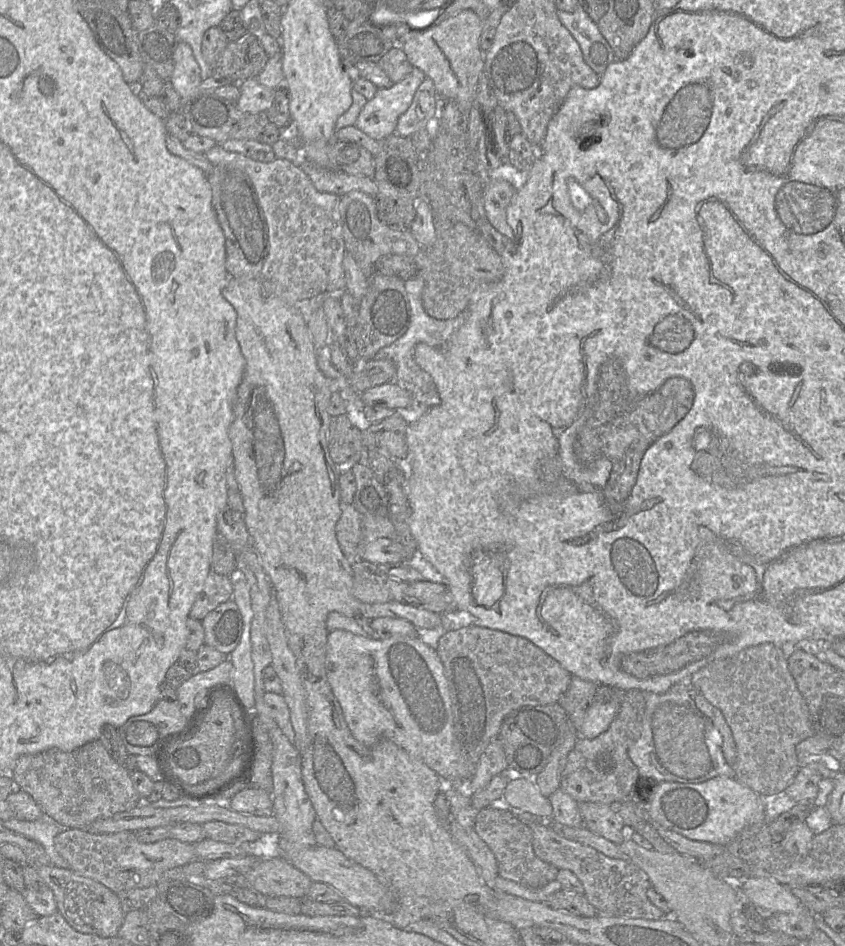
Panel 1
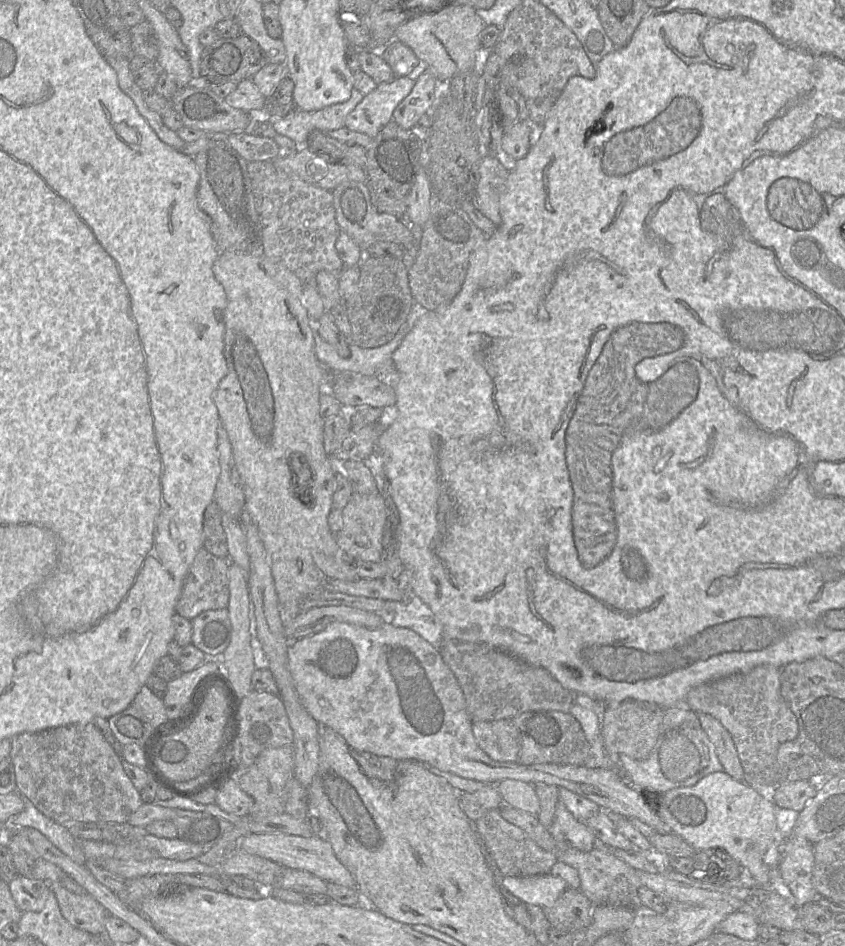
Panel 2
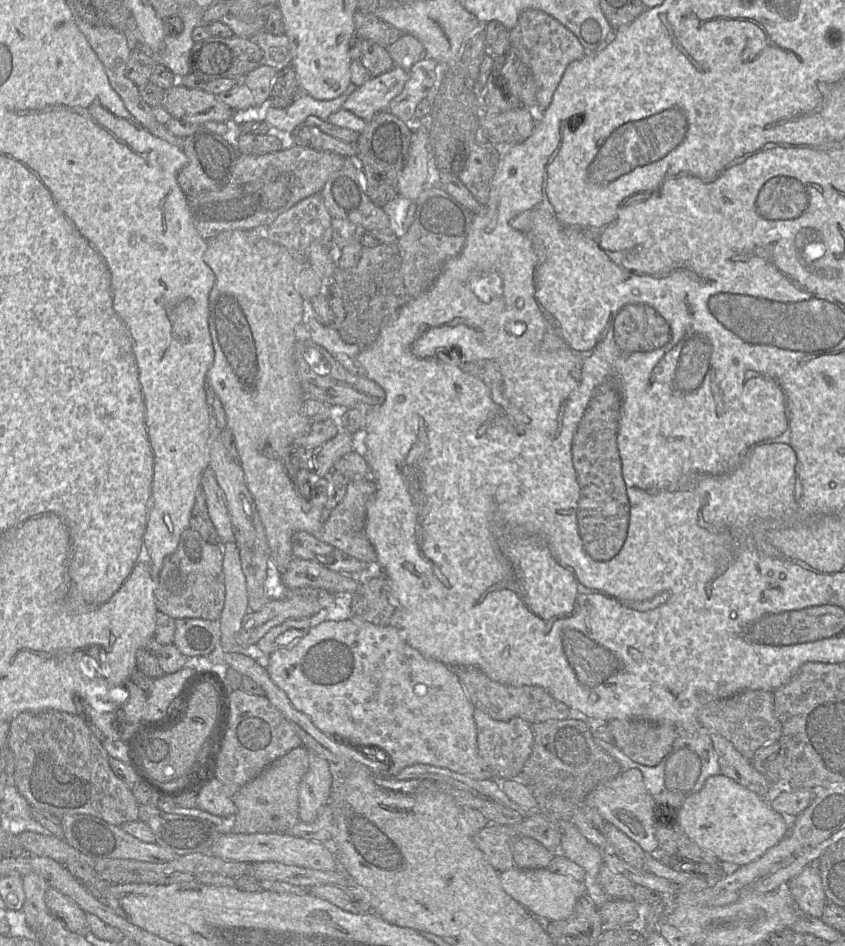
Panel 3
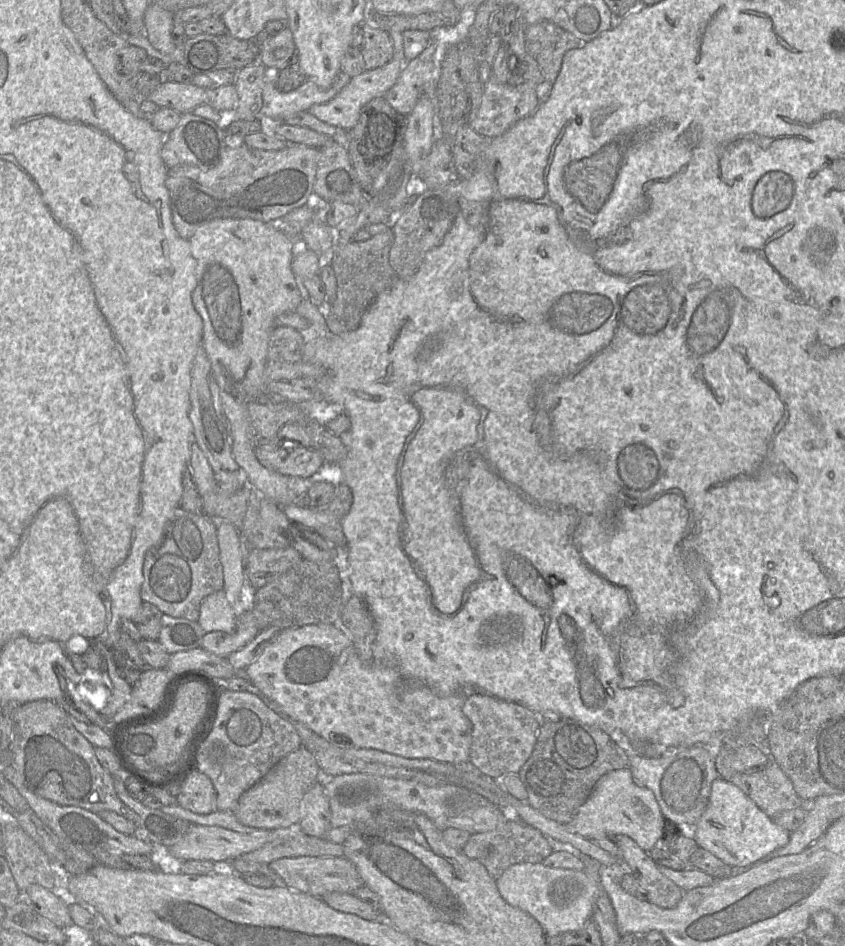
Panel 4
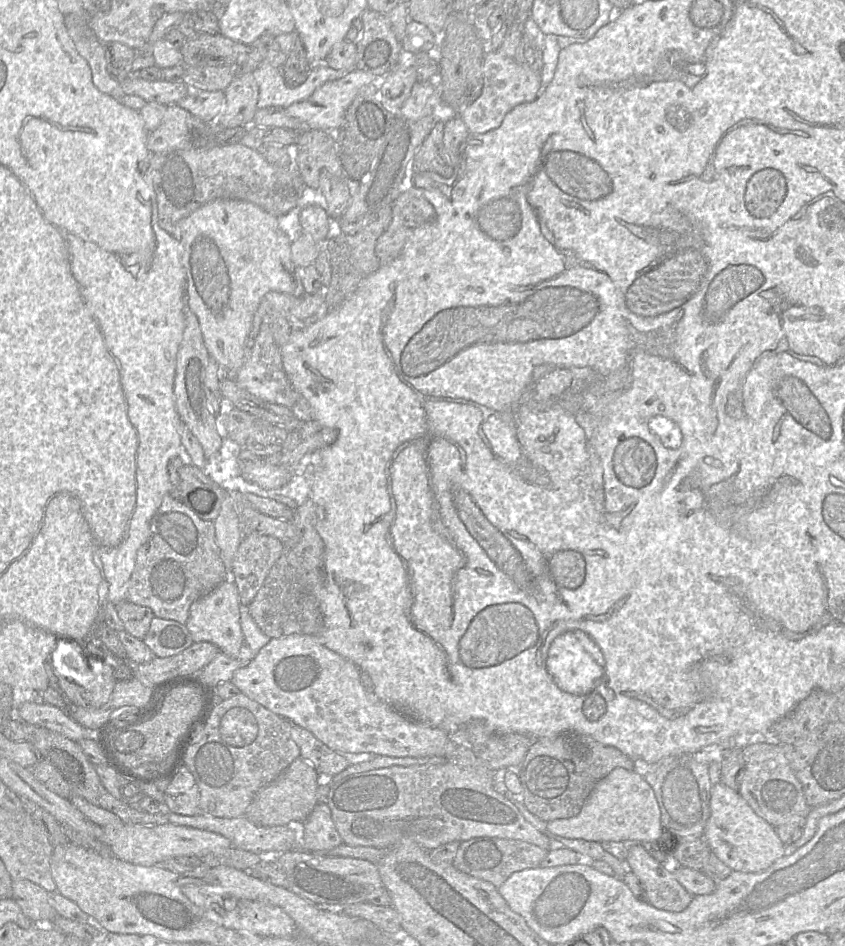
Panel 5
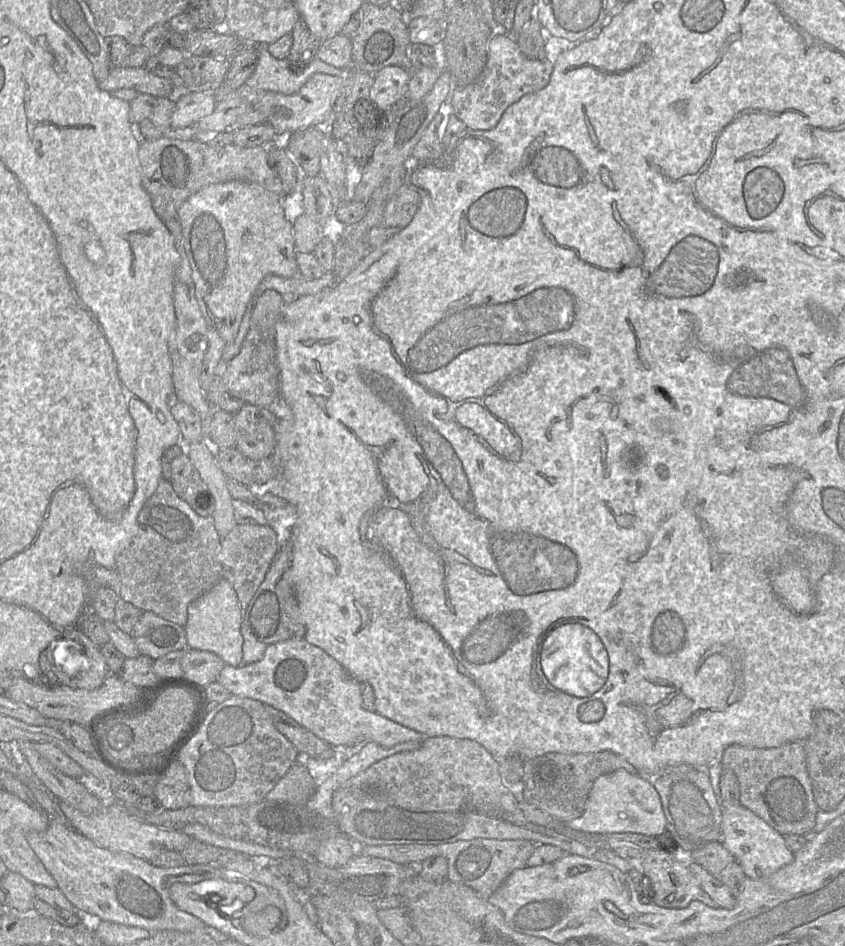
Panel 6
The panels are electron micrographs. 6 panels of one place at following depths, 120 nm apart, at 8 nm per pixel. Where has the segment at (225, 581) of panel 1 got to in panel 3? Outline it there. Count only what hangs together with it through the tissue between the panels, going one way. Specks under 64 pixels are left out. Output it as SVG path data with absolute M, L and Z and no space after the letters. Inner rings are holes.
M193 528L185 529L176 550L164 558L154 591L158 611L174 619L219 620L225 602L223 556L222 544L210 544Z

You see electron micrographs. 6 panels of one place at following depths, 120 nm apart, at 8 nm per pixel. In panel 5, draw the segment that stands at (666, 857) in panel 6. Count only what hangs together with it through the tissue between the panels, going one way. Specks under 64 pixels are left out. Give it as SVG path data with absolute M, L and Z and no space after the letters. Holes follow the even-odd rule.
M640 843L628 847L625 861L643 884L647 903L671 912L681 912L689 906L693 896Z

